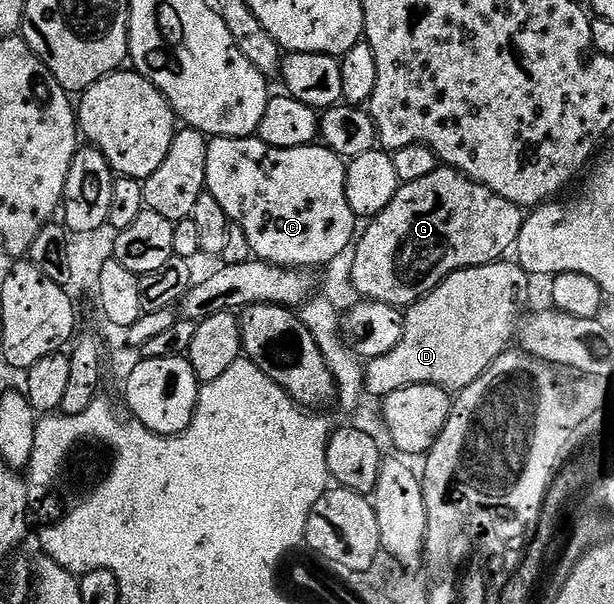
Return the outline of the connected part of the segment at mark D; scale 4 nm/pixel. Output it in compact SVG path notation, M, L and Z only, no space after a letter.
M498 261L451 272L434 291L423 296L418 303L413 303L404 312L405 332L395 349L383 353L383 357L368 360L364 390L368 394L370 391L377 401L404 387L424 383L444 387L450 393L461 392L506 352L512 344L509 343L512 339L514 342L523 319L521 294L528 289L529 283L530 276L513 261Z

